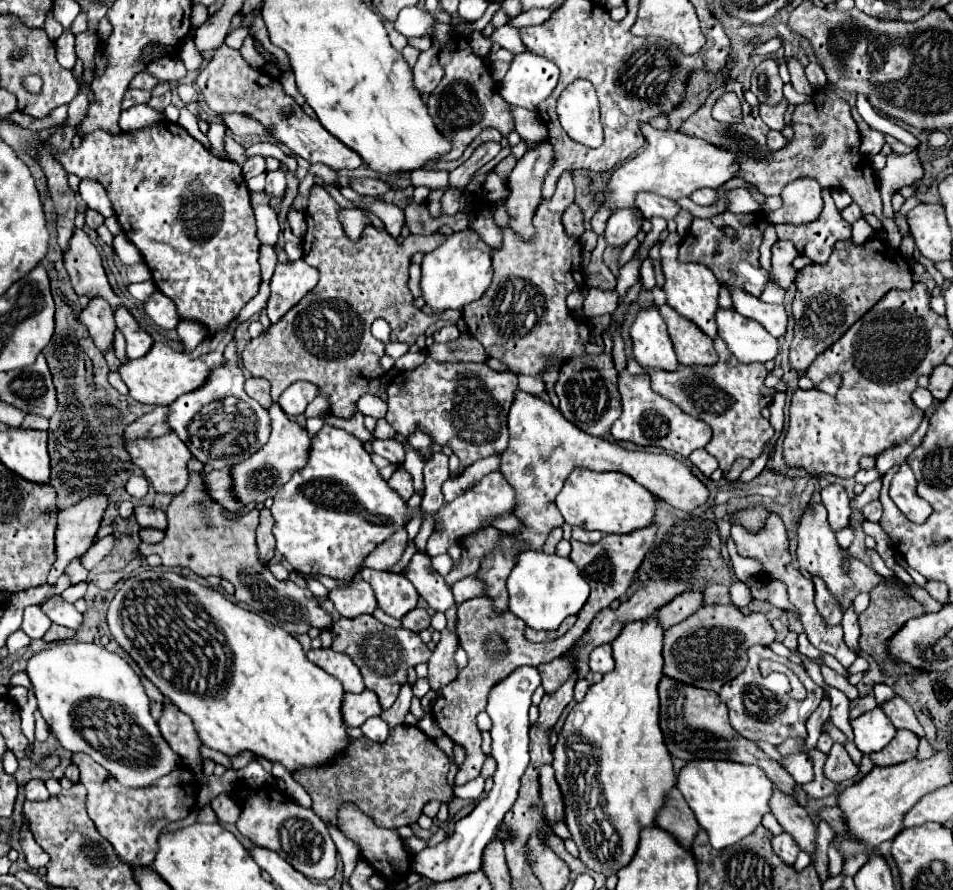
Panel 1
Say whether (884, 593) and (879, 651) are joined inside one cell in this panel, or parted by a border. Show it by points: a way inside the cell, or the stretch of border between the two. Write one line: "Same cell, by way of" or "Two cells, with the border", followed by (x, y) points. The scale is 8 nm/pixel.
Same cell, by way of (892, 618), (879, 650)

